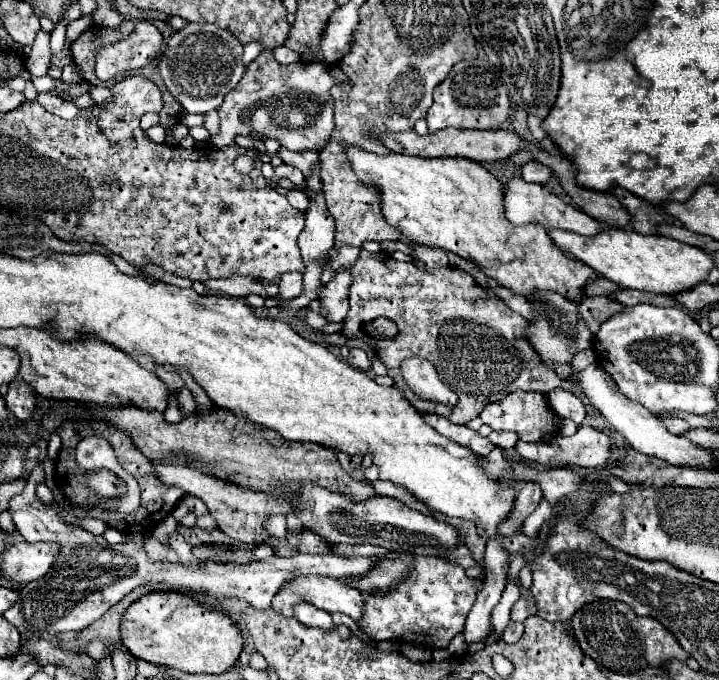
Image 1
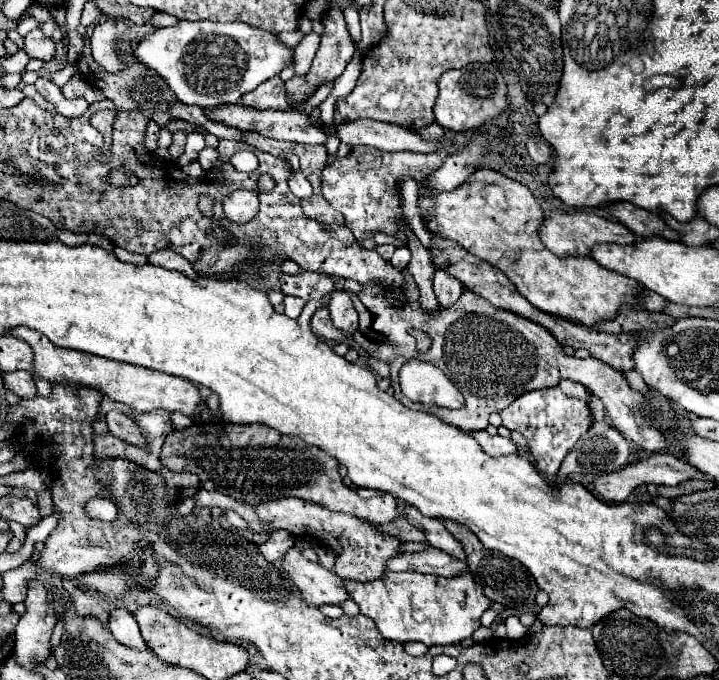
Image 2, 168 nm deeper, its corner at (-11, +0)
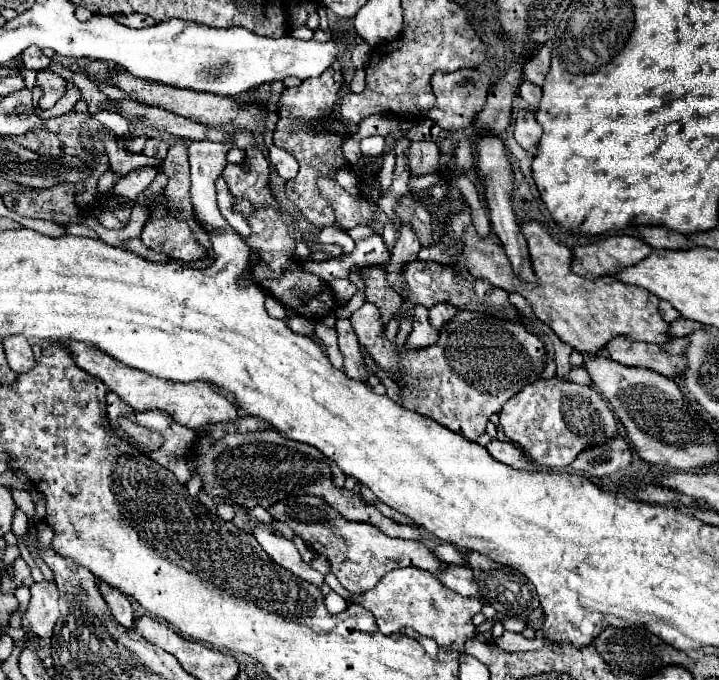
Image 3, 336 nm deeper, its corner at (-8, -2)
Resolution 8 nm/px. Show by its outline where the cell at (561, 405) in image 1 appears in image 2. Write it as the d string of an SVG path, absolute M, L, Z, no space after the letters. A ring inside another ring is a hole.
M561 380L559 388L571 396L571 398L579 398L579 400L587 400L589 402L589 392L581 382L573 382L573 380Z

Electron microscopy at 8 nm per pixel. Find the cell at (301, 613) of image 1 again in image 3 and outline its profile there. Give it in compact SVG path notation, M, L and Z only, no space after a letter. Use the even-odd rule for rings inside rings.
M330 592L330 594L324 598L324 604L326 604L326 608L328 608L330 614L338 614L338 612L342 612L342 610L346 608L346 600L340 598L336 592Z

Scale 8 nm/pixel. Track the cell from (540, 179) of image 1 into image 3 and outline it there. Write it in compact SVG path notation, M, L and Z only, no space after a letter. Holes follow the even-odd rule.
M520 110L516 114L516 126L514 126L514 138L524 150L534 150L540 144L542 128L536 122L534 114L530 110Z

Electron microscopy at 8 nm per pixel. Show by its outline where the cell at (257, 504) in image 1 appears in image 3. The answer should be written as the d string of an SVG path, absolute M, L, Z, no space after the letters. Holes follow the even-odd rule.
M296 496L294 502L276 502L272 508L268 508L268 512L272 518L288 524L292 532L306 544L310 544L318 554L326 556L332 564L330 570L348 592L364 592L368 588L374 588L380 578L396 568L416 566L428 572L436 572L442 568L440 560L422 542L390 538L372 524L348 522L322 498L316 496Z

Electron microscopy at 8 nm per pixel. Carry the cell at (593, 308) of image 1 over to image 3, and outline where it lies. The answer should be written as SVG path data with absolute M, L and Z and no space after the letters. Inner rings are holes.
M680 316L680 318L676 318L674 322L668 324L668 338L674 338L674 336L686 336L686 334L694 332L698 326L700 326L698 322L692 322L692 320Z

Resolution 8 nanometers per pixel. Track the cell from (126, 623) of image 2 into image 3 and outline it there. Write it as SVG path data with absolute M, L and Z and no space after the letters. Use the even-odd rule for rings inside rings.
M100 582L98 586L100 586L100 592L102 592L102 596L104 596L104 600L106 600L106 604L108 604L108 608L110 608L112 616L114 616L114 620L120 626L132 630L134 628L134 616L132 616L130 600L120 590L108 586L106 582Z

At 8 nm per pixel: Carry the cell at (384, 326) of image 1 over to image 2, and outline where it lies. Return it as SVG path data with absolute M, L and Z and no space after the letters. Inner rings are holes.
M351 294L351 300L353 300L353 304L355 304L355 310L359 312L359 330L361 330L363 334L367 334L369 338L373 338L373 340L381 340L381 336L371 330L371 314L369 314L369 310L361 304L361 300L357 298L357 294Z

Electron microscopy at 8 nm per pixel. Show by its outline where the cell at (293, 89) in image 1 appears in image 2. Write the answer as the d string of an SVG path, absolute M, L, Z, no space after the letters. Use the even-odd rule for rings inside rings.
M273 76L271 80L259 84L255 92L247 92L247 96L241 98L243 104L253 108L299 108L299 104L287 104L287 94L283 80L279 76Z

